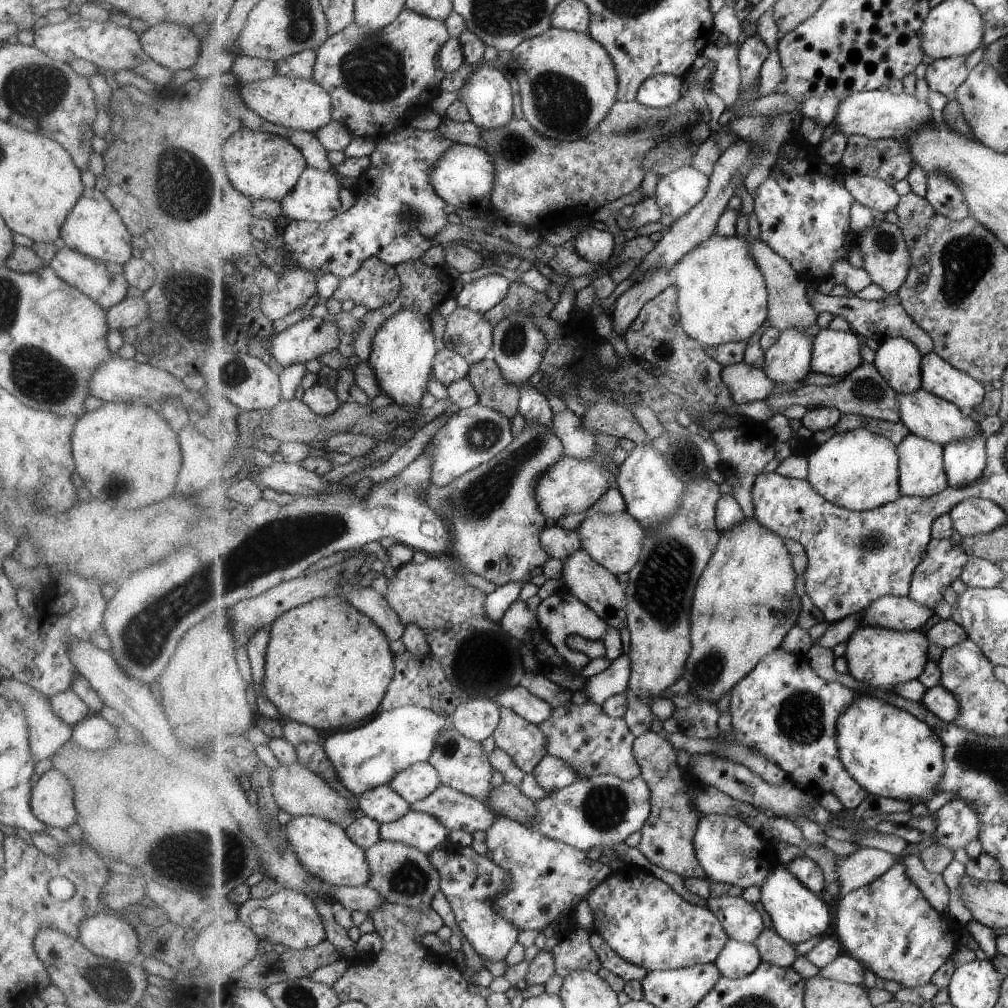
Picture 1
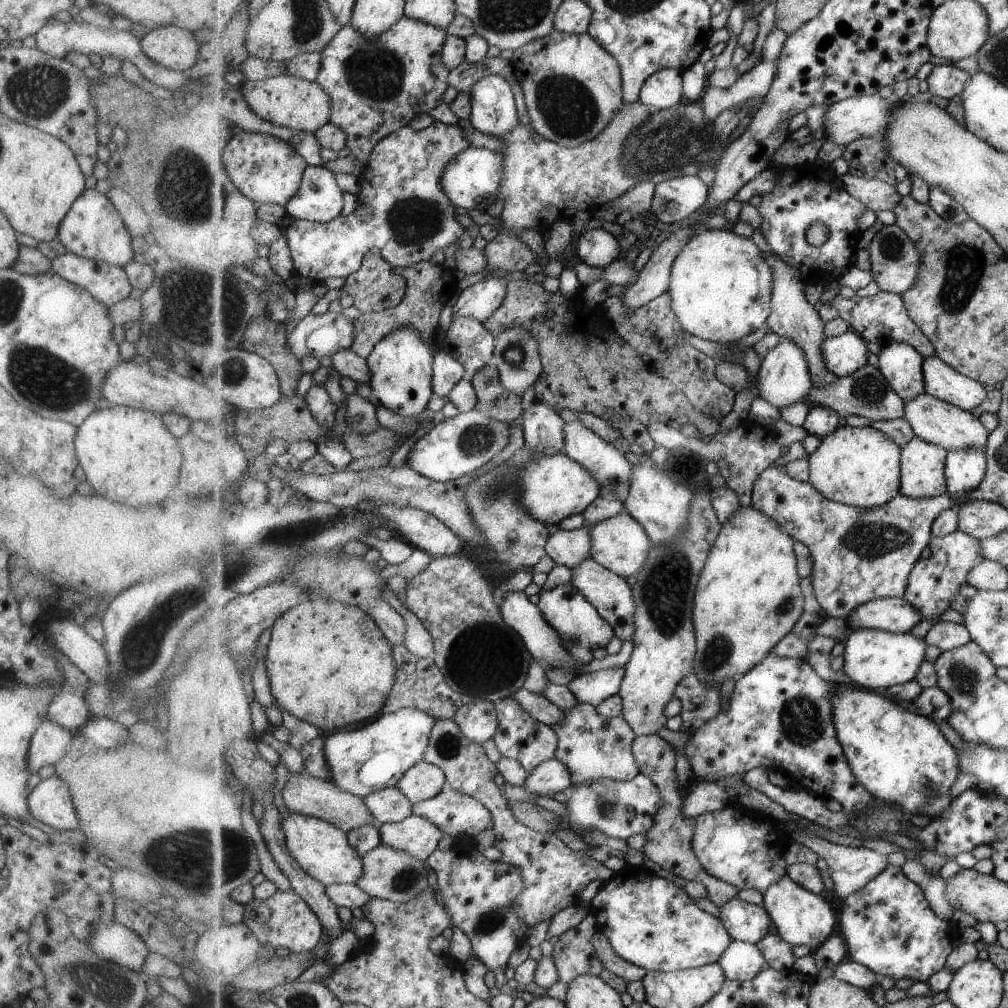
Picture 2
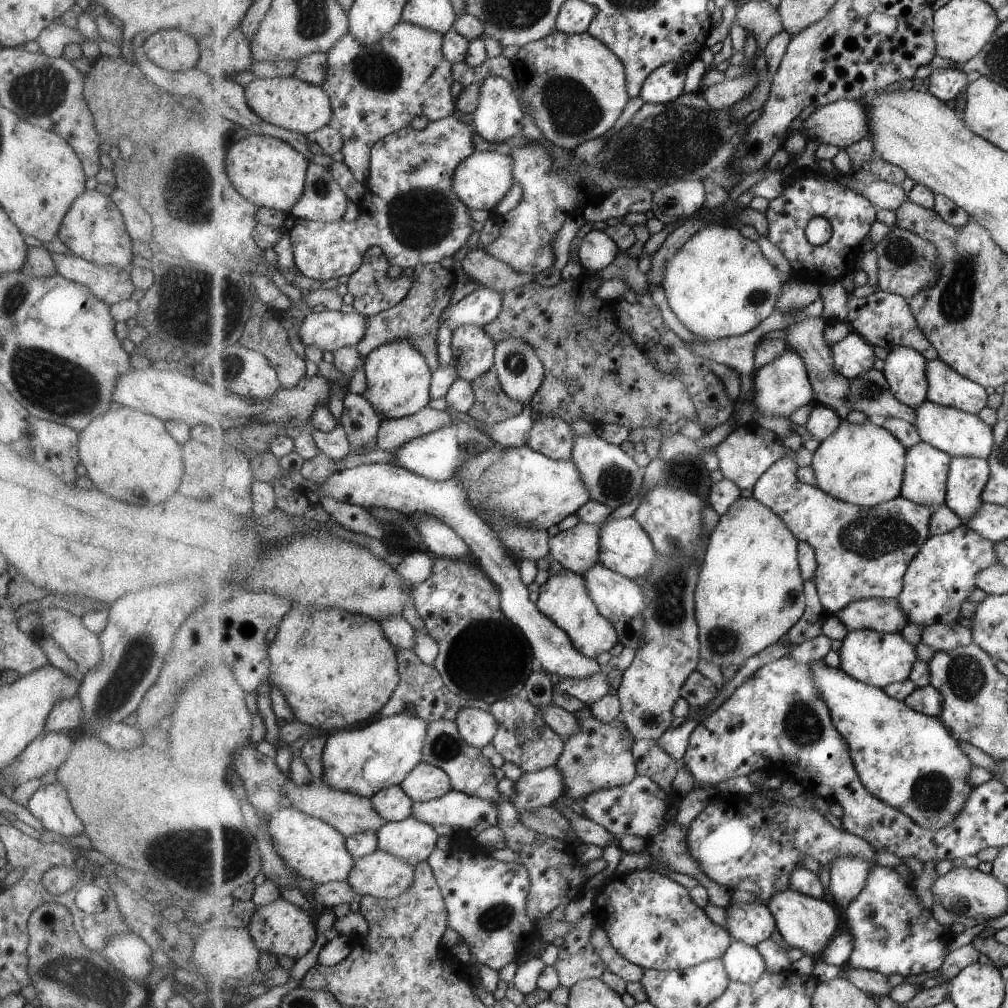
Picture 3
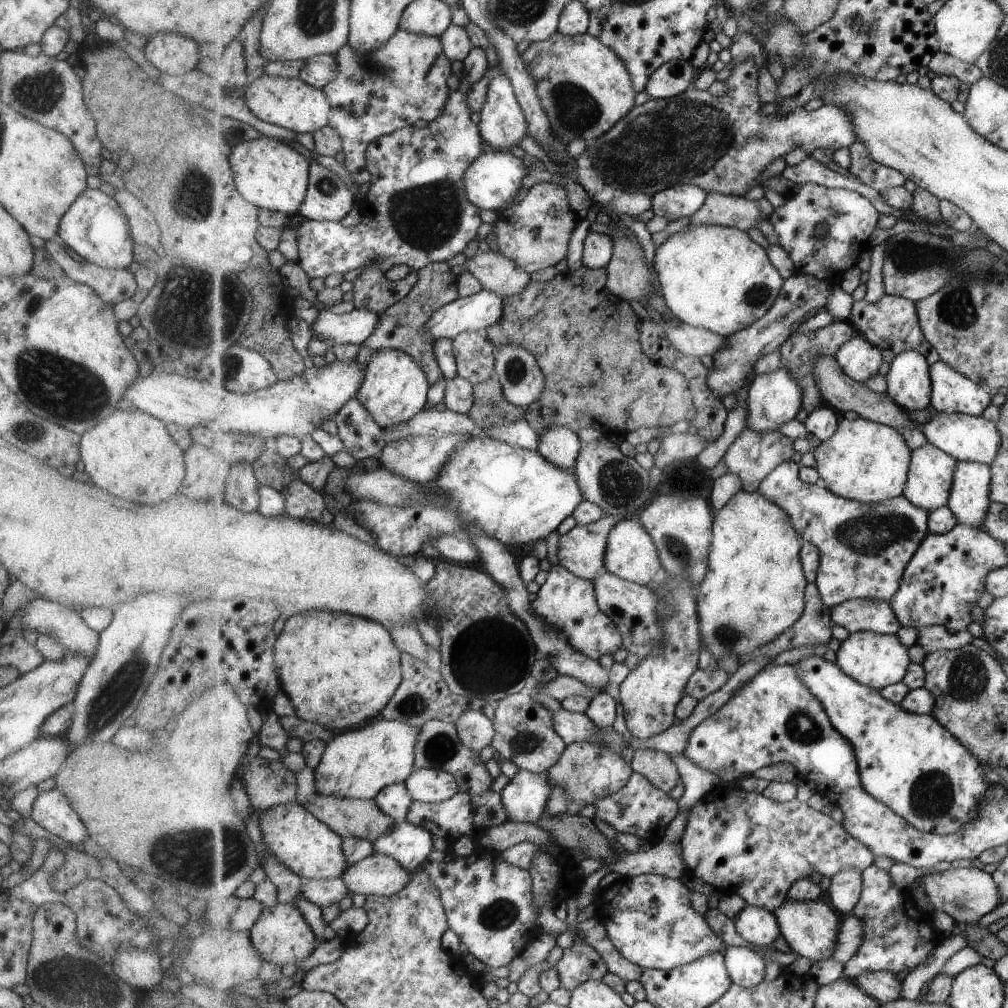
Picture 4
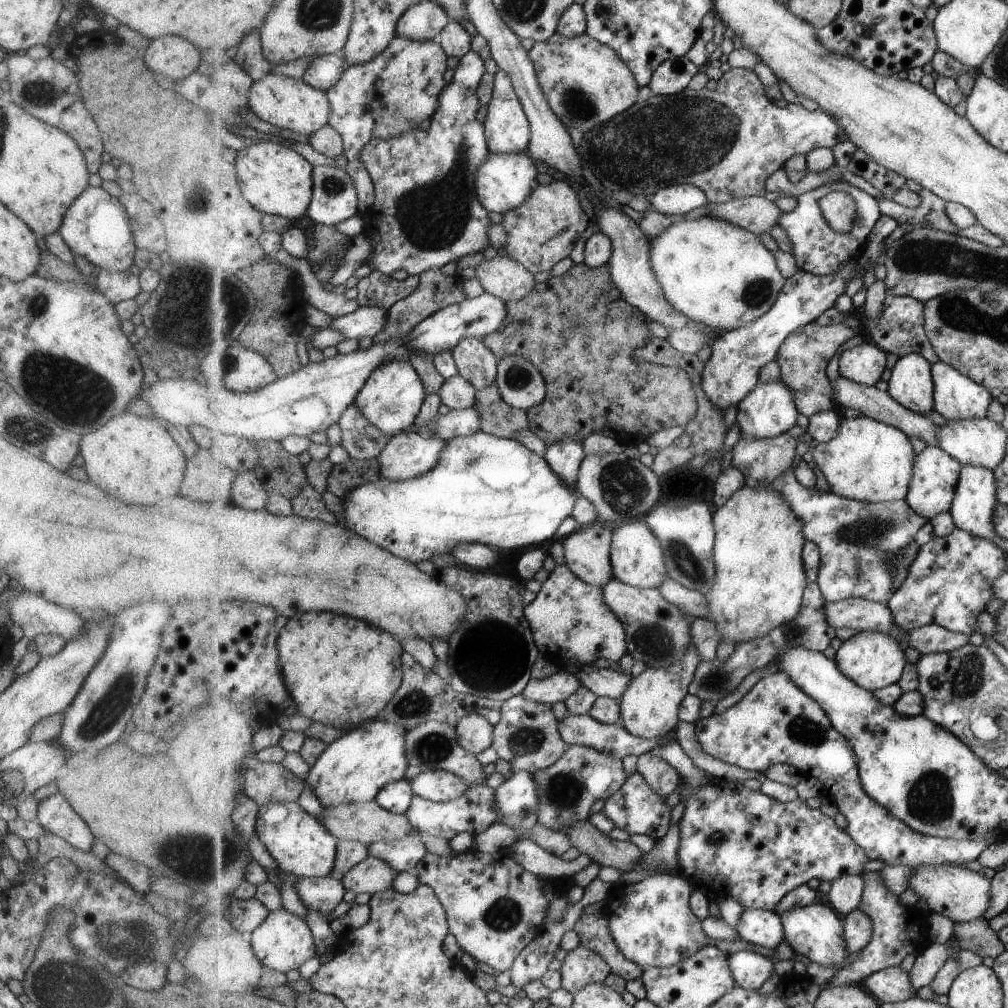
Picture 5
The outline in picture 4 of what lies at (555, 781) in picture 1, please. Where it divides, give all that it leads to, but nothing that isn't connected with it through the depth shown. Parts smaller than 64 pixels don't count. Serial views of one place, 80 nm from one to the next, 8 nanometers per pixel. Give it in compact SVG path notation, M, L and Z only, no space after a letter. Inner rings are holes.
M520 769L501 790L502 804L509 820L537 823L546 811L552 790L548 771L535 774L527 769Z

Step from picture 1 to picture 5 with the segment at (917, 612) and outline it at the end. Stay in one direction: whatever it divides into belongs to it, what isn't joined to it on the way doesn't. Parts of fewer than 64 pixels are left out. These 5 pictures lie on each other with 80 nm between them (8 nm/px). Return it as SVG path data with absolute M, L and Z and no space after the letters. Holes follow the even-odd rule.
M857 597L827 602L826 613L836 630L854 628L859 632L875 630L891 634L897 626L888 603L874 603Z

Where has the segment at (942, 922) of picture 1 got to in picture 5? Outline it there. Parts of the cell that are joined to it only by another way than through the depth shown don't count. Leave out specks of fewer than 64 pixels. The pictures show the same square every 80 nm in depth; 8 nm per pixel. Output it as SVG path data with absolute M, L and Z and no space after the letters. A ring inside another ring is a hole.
M863 872L862 877L866 882L863 900L860 908L866 912L874 922L874 935L872 941L860 952L860 956L850 964L845 964L837 971L837 974L830 980L831 985L863 985L866 978L869 978L877 971L898 967L909 956L909 954L920 954L929 944L932 943L929 930L923 932L909 932L913 908L905 907L896 894L893 894L882 879L880 872Z

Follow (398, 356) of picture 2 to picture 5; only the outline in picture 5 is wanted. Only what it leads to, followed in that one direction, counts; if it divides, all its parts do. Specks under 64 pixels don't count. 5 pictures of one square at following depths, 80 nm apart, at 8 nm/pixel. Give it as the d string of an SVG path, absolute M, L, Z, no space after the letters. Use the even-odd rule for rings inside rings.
M389 361L372 372L354 404L367 420L388 439L411 430L428 392L423 379L409 361Z

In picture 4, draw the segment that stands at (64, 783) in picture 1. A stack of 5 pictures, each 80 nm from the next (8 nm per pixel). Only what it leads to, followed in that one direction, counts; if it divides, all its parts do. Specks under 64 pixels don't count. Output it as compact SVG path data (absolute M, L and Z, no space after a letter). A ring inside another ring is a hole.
M56 787L38 793L31 807L30 818L47 832L71 845L81 845L88 837L81 819Z

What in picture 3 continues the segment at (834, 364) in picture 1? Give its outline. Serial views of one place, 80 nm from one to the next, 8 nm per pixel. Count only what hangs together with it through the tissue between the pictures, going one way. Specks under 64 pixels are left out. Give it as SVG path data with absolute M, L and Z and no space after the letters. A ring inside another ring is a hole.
M855 330L831 348L839 373L850 380L871 370L877 362L873 345Z

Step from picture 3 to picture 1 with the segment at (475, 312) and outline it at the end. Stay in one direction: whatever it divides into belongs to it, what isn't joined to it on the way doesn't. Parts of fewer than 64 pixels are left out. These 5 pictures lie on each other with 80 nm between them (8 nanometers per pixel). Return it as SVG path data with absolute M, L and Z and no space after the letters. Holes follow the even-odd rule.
M490 274L466 284L457 295L459 307L487 314L508 295L512 282L505 276Z

